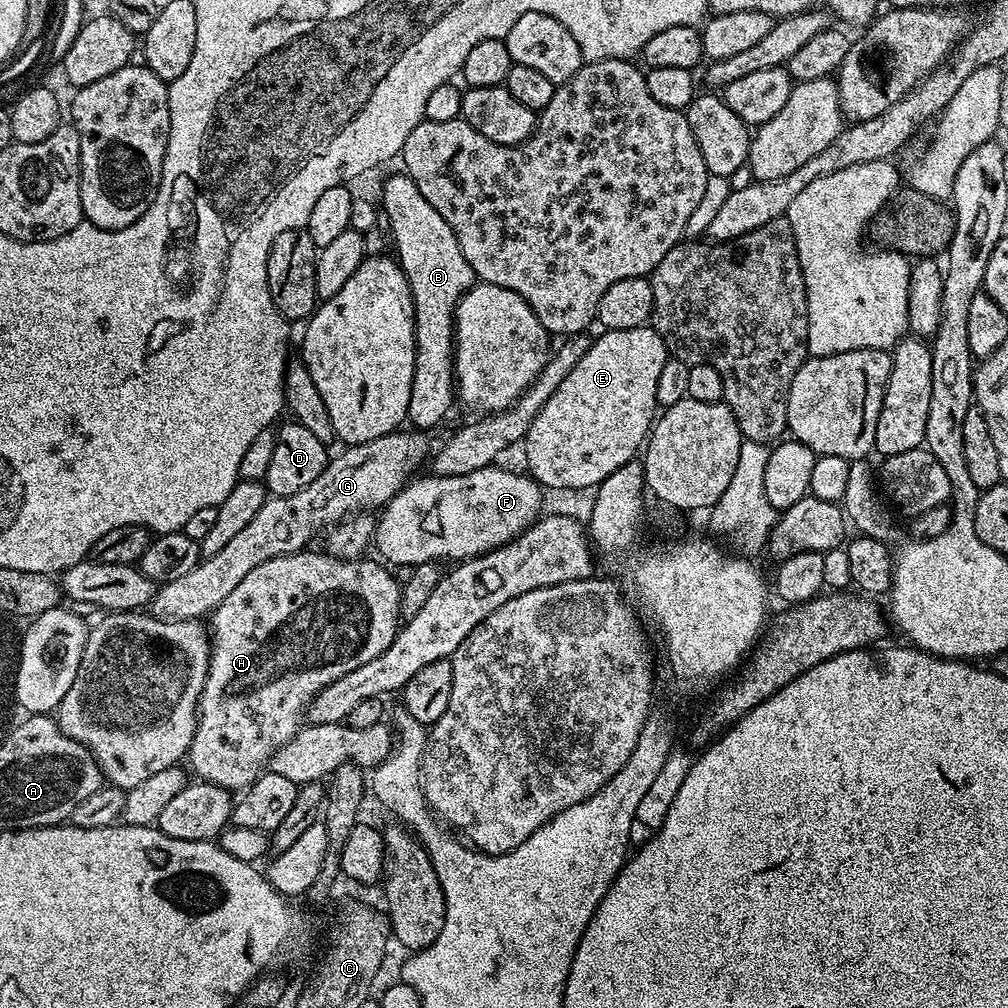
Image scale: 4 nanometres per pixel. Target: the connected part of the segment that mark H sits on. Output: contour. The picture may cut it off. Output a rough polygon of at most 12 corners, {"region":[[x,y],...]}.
{"region":[[291,552],[211,613],[191,775],[233,794],[401,627],[383,563]]}

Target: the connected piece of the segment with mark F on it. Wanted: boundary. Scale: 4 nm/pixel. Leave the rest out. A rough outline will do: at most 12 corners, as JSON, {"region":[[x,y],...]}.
{"region":[[493,466],[404,485],[374,524],[389,565],[517,540],[545,493]]}

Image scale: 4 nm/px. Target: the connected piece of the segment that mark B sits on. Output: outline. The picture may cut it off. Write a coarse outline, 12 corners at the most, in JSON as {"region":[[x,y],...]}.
{"region":[[407,174],[379,203],[414,298],[407,423],[454,404],[456,307],[477,283]]}

